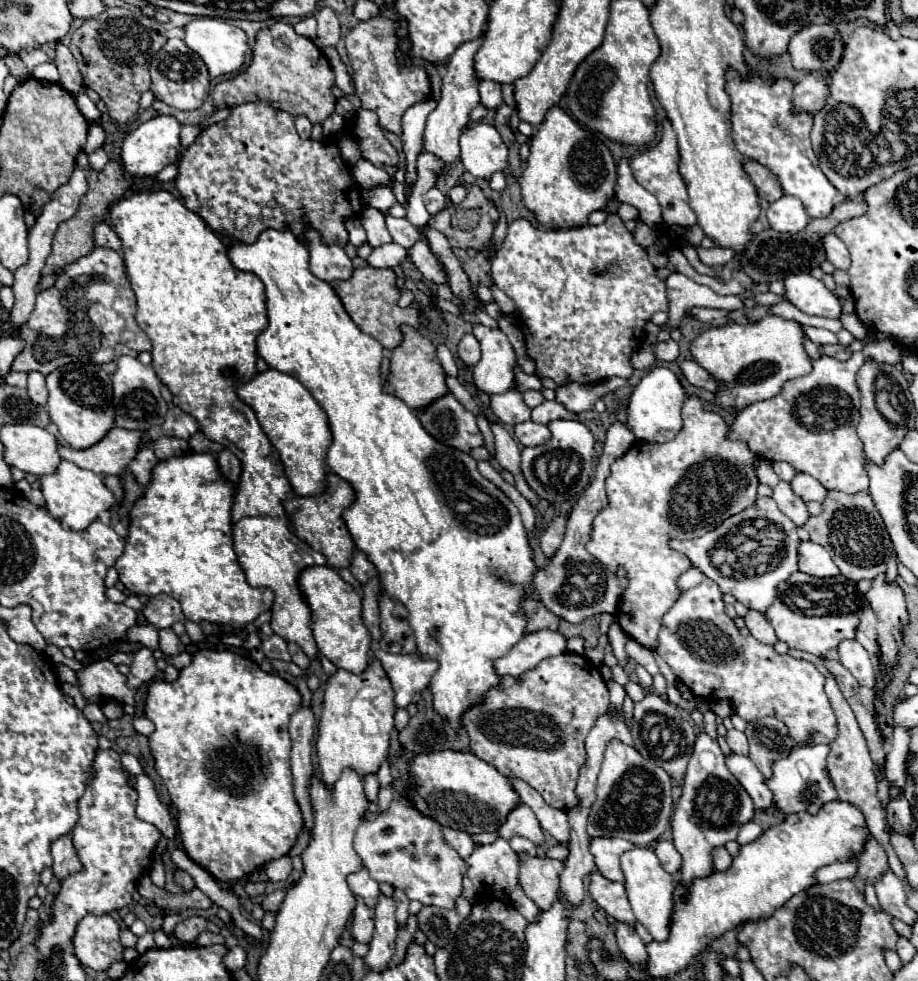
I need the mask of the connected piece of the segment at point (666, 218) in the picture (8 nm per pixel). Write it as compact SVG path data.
M669 120L663 122L663 138L661 138L661 142L657 142L655 146L635 154L633 160L631 160L631 168L633 168L635 180L659 200L665 228L671 228L675 224L683 226L683 228L689 228L689 226L697 224L697 218L695 218L693 210L687 206L687 190L683 186L683 180L677 174L677 136L675 136Z

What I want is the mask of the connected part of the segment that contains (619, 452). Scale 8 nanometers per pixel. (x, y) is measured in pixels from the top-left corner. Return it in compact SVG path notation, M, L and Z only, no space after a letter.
M615 422L607 430L607 438L605 438L605 444L603 444L603 454L599 458L593 480L585 488L583 496L577 500L577 504L573 506L573 510L569 514L563 544L547 560L547 566L535 570L533 582L525 592L525 600L541 602L551 614L559 616L561 620L567 620L569 624L581 624L587 618L603 614L603 612L615 614L617 606L619 606L619 600L621 600L621 594L627 588L627 572L621 566L617 568L617 572L611 572L607 566L595 562L595 558L591 558L591 554L585 550L585 546L591 540L595 514L599 514L603 508L609 506L609 498L607 498L607 492L605 492L605 480L609 476L609 466L611 466L613 460L621 458L633 446L633 442L635 442L633 434L621 422Z

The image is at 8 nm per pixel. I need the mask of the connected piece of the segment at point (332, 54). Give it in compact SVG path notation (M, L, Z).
M335 48L325 50L325 56L329 58L329 62L331 62L331 66L333 66L333 72L335 72L335 84L337 84L337 88L339 88L345 96L353 94L355 90L353 90L353 86L351 86L351 82L349 82L347 68L343 66L343 62L341 62L341 60L339 60L339 56L337 56L337 50L335 50Z

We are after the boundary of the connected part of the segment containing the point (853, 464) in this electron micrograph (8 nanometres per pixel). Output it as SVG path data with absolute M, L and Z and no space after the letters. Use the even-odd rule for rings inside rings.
M853 352L853 356L847 362L839 362L827 354L811 358L811 374L787 380L783 384L783 390L775 398L751 404L745 410L741 410L729 426L727 438L745 442L749 450L763 460L789 462L797 472L805 472L817 478L827 490L841 490L847 494L855 494L861 490L865 492L869 488L869 478L863 470L863 442L857 436L859 390L855 386L855 374L859 366L863 366L863 360L863 352Z

